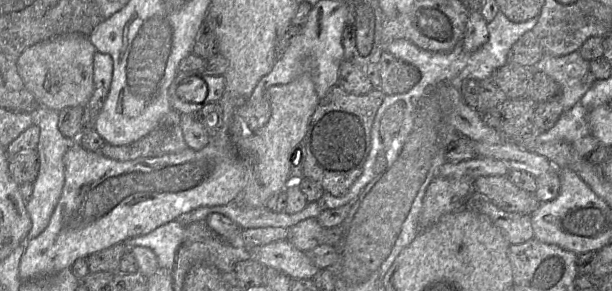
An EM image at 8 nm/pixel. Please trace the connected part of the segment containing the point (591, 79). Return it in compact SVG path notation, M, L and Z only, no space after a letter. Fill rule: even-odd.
M580 50L564 56L544 55L534 66L535 72L543 72L561 87L561 103L564 111L577 104L596 81L590 61L582 58Z

